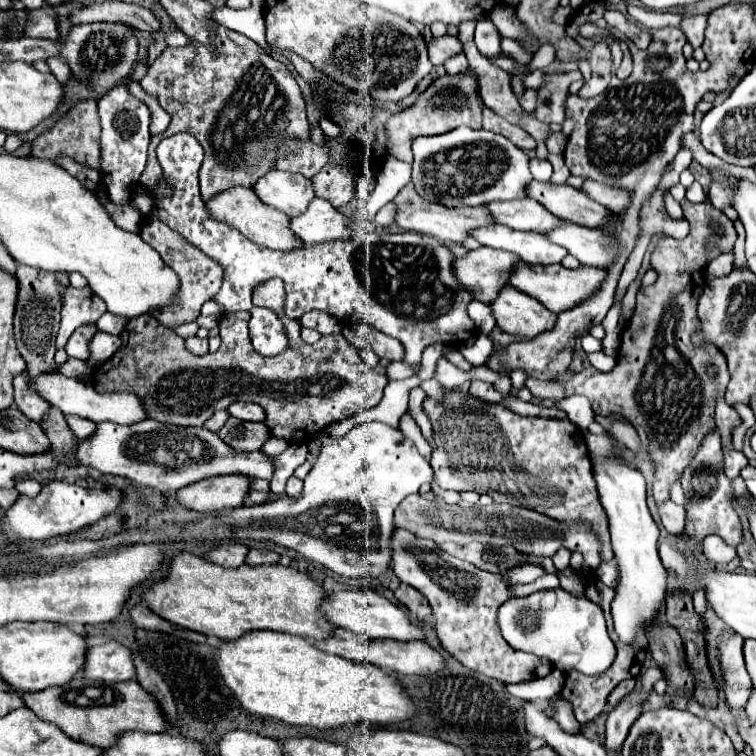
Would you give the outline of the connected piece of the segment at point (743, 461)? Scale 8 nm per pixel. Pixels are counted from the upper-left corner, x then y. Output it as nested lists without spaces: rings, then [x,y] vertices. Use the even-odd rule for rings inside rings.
[[[732,436],[730,440],[731,449],[725,449],[725,459],[723,459],[723,471],[729,479],[735,479],[739,477],[739,471],[747,465],[747,457],[741,453],[741,451],[736,451],[733,447]]]

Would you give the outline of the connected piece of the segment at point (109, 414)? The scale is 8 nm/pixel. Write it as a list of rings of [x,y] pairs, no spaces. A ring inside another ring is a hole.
[[[57,371],[29,377],[29,389],[33,393],[37,393],[41,399],[45,399],[49,405],[61,409],[65,415],[67,413],[79,415],[79,417],[91,419],[95,423],[101,419],[111,419],[113,423],[125,425],[125,423],[137,423],[139,419],[145,419],[145,411],[143,411],[143,405],[139,403],[137,395],[131,395],[131,393],[107,393],[107,395],[103,395],[103,393],[97,393],[93,387],[83,385],[81,381],[65,377]]]

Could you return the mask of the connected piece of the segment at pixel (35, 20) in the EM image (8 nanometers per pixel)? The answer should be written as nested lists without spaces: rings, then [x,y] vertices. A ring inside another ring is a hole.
[[[43,3],[41,9],[37,9],[35,13],[29,15],[23,35],[25,37],[37,37],[37,39],[59,39],[55,13],[47,3]]]

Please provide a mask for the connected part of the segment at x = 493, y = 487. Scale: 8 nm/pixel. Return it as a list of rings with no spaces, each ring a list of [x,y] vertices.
[[[459,389],[447,391],[441,401],[433,401],[427,397],[423,403],[423,411],[427,413],[433,425],[435,449],[431,453],[433,455],[431,465],[435,471],[435,483],[441,489],[477,491],[479,495],[485,493],[497,503],[509,503],[515,507],[533,509],[537,513],[555,517],[559,521],[571,521],[571,519],[587,521],[591,523],[599,539],[603,539],[603,561],[609,561],[613,557],[609,545],[609,523],[597,497],[585,437],[575,423],[571,423],[569,419],[521,417],[505,409],[501,403],[495,405],[475,403],[475,399],[469,399],[469,395]]]

